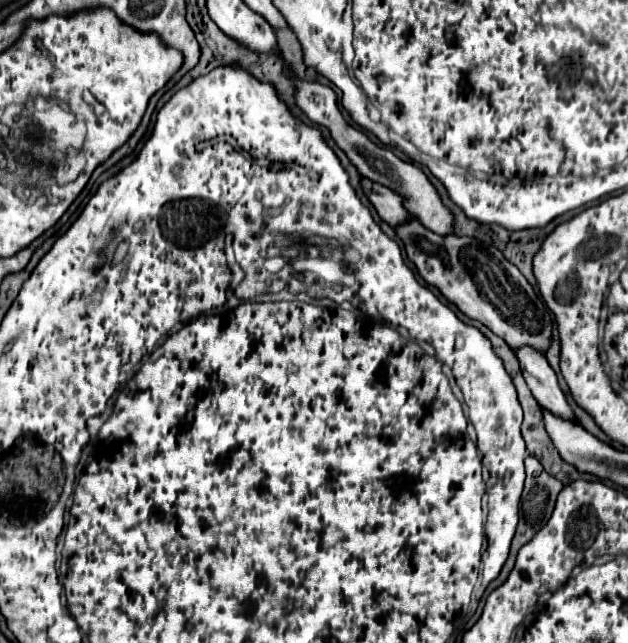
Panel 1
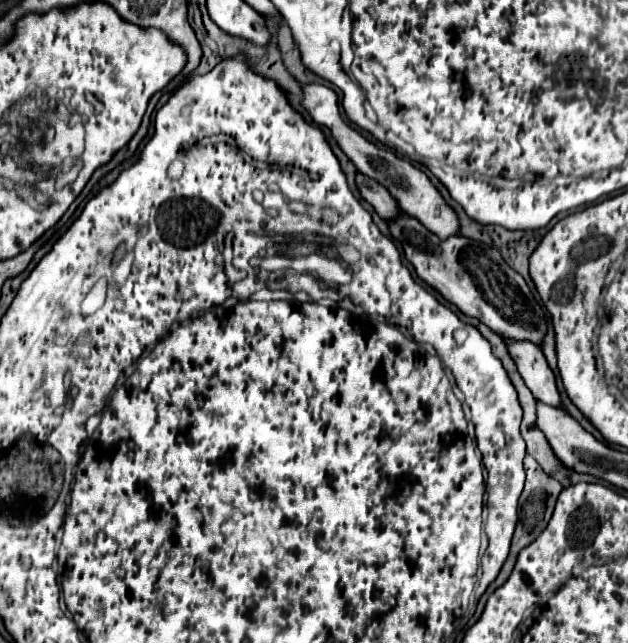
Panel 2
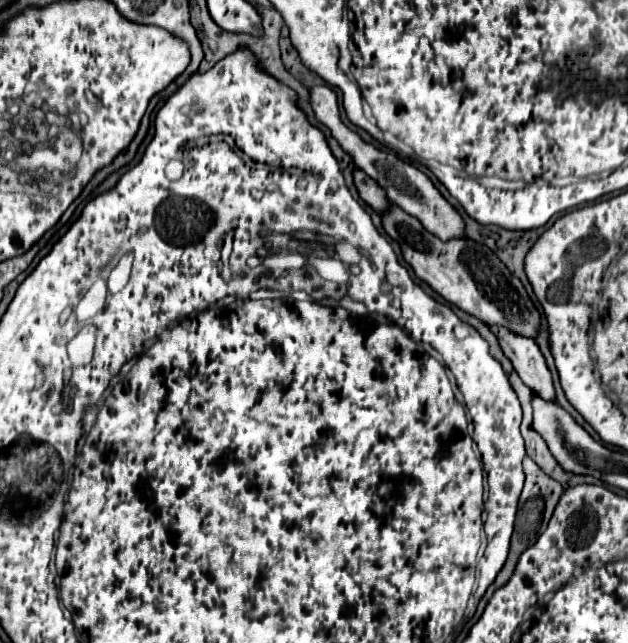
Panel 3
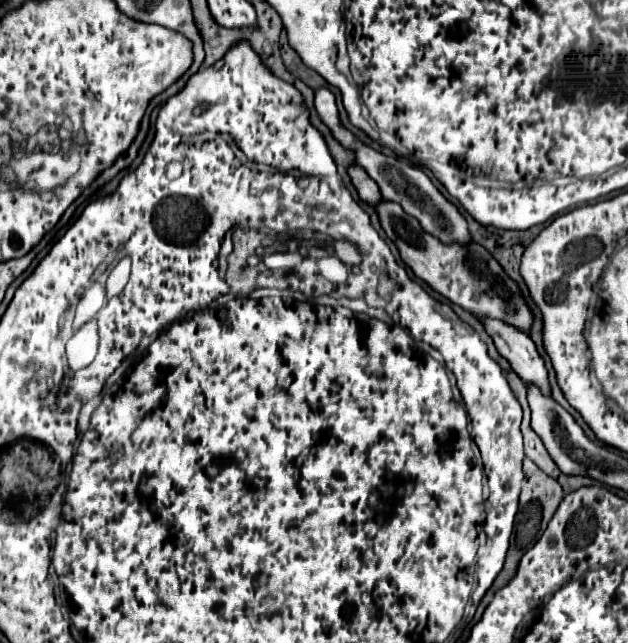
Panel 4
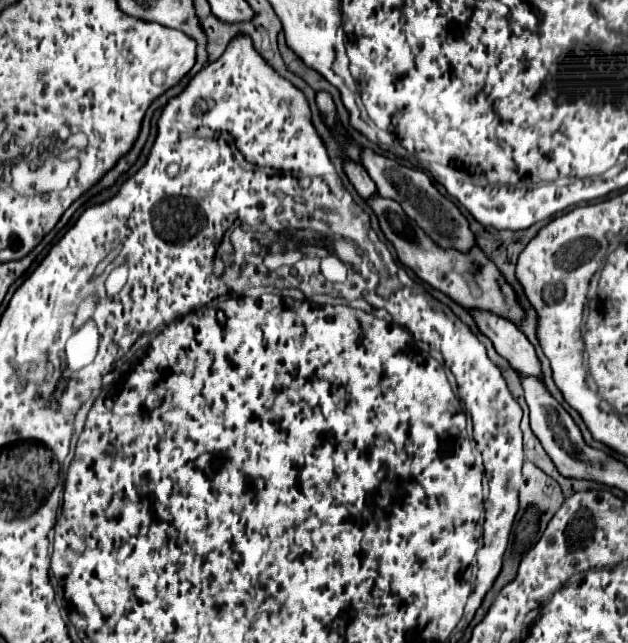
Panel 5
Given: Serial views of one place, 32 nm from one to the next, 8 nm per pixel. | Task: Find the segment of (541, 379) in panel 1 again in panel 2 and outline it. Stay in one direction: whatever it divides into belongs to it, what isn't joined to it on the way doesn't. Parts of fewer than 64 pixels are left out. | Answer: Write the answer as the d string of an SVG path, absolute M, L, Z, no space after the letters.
M504 338L504 344L508 348L508 354L512 354L512 360L514 360L524 384L532 390L534 398L542 400L544 404L562 408L560 394L558 394L558 388L554 382L554 374L548 368L540 346L522 342L522 340L508 340L508 338Z

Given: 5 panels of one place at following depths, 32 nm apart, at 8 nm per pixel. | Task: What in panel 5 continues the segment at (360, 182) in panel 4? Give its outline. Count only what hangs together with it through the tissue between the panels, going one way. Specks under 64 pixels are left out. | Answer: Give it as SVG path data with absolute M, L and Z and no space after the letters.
M344 158L344 174L348 176L348 180L352 182L352 186L356 188L356 192L358 192L364 200L366 200L368 196L376 194L376 184L372 182L372 178L368 176L368 172L364 170L362 164Z

